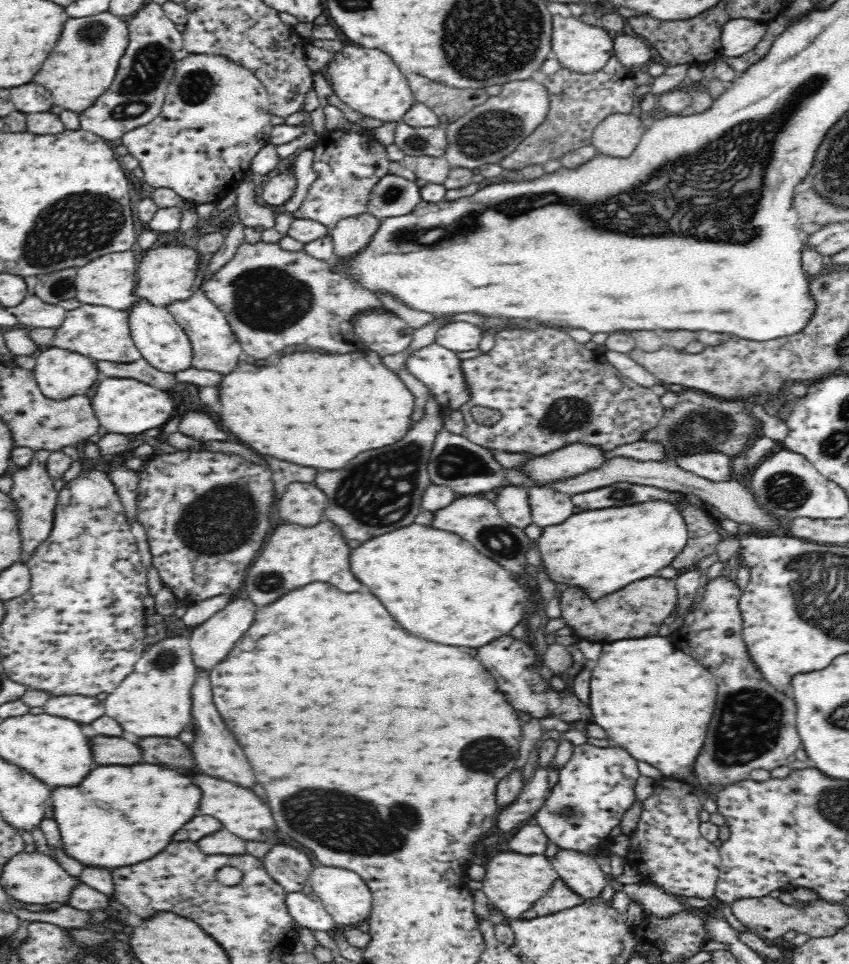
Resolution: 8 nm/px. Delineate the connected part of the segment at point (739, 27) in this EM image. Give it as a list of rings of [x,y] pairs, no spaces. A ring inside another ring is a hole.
[[[752,18],[728,20],[720,32],[722,54],[734,58],[734,56],[754,50],[754,46],[766,34],[767,26],[768,22],[764,23]]]

